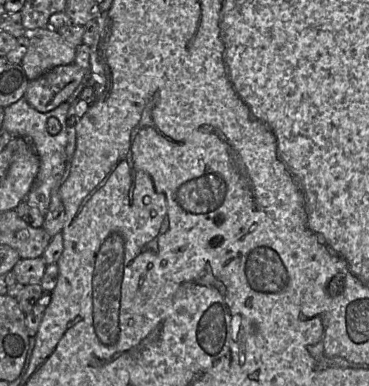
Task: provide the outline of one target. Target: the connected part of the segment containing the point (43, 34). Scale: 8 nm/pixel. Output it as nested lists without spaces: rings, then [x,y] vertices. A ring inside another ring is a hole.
[[[51,26],[26,30],[25,35],[29,45],[21,65],[29,81],[54,67],[74,63],[76,47],[68,44]]]

